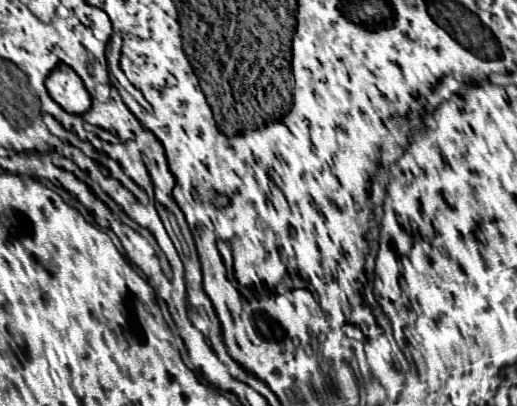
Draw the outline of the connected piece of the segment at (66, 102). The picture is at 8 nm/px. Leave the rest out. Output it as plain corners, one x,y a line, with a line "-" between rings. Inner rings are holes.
59,65
45,81
45,87
55,103
59,103
71,115
83,115
91,109
91,95
83,87
81,79
67,65

